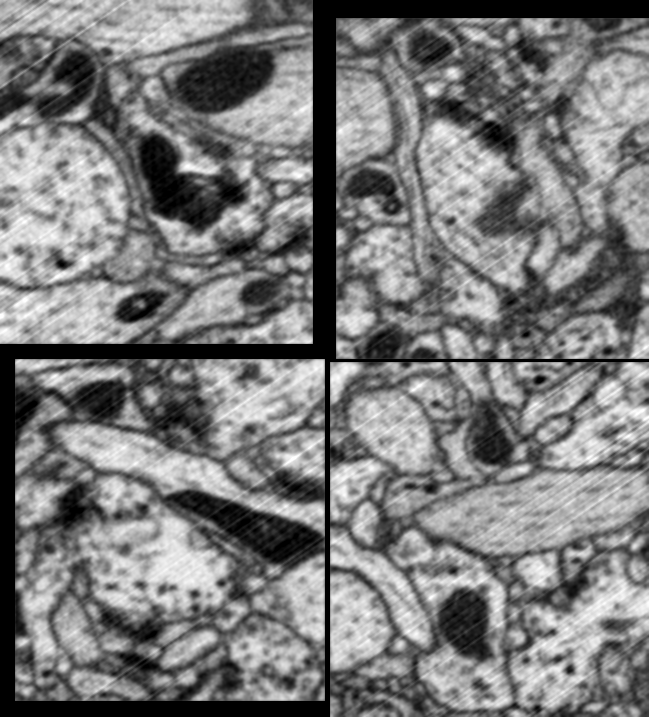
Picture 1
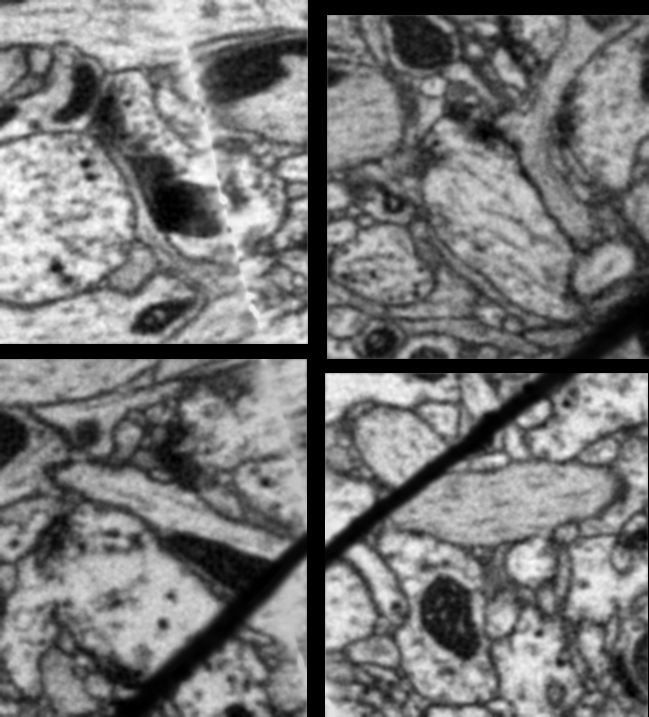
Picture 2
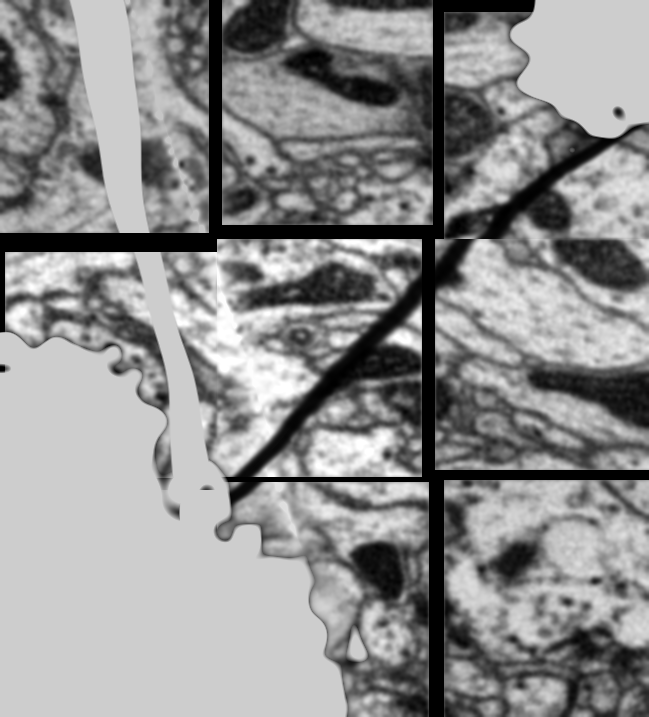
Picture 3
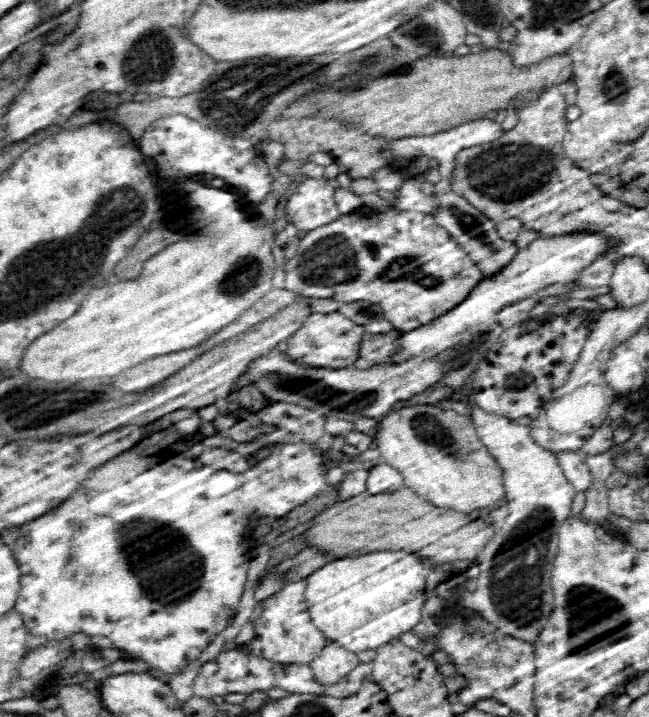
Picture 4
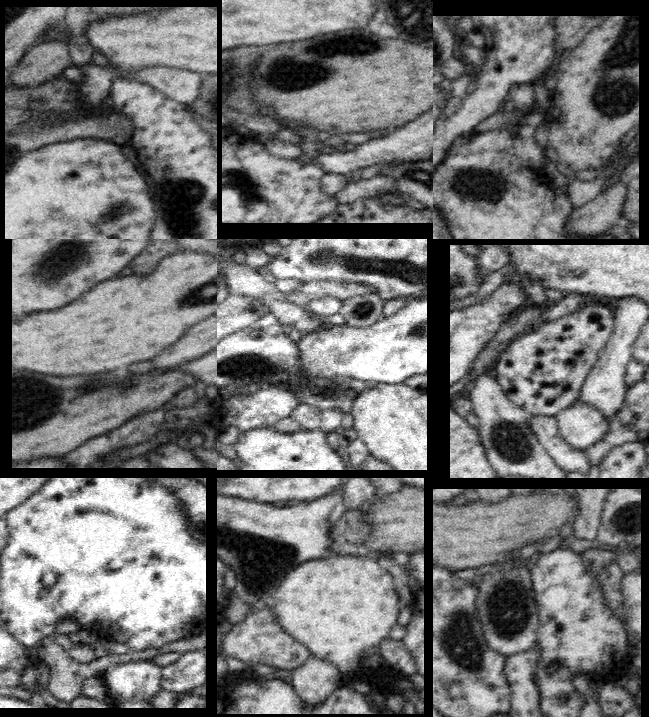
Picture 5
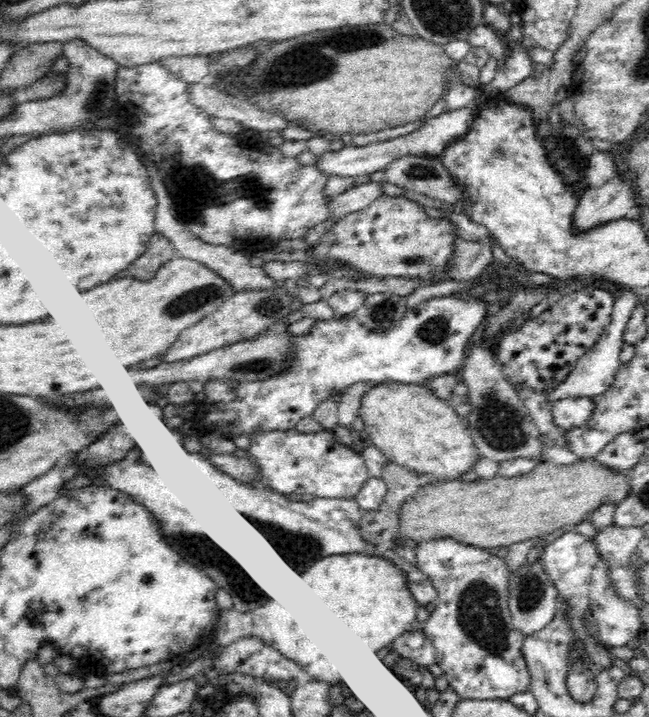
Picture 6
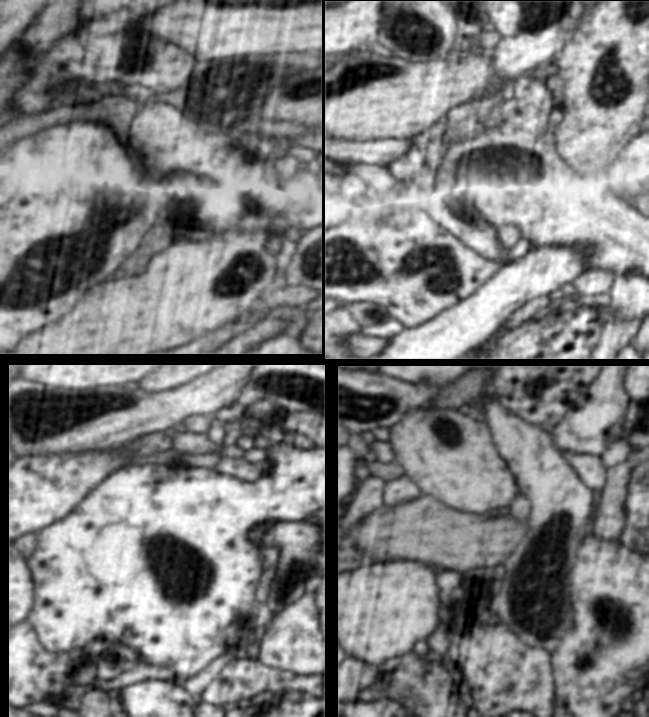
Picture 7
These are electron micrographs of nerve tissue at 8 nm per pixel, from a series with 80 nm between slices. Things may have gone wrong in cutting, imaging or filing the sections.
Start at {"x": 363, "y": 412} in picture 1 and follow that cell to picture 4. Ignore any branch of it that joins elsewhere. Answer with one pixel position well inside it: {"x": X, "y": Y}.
{"x": 438, "y": 453}

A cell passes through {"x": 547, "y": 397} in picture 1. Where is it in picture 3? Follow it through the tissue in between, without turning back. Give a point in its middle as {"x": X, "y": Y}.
{"x": 25, "y": 319}

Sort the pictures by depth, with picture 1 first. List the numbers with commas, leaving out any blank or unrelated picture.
1, 2, 6, 5, 3, 7, 4

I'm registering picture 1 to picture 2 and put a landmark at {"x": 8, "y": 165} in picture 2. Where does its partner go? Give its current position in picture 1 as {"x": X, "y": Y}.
{"x": 7, "y": 154}

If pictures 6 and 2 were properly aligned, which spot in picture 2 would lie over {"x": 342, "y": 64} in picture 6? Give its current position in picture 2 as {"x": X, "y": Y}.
{"x": 302, "y": 71}

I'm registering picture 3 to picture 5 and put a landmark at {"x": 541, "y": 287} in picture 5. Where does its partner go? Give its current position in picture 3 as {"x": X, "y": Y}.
{"x": 120, "y": 298}

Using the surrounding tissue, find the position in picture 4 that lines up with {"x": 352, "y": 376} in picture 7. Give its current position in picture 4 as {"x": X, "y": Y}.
{"x": 332, "y": 369}

